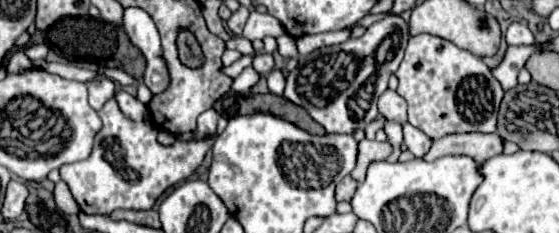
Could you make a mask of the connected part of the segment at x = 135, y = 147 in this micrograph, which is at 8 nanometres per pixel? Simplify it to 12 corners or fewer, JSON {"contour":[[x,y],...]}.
{"contour":[[115,100],[87,160],[61,166],[85,214],[153,208],[217,138],[157,142]]}

